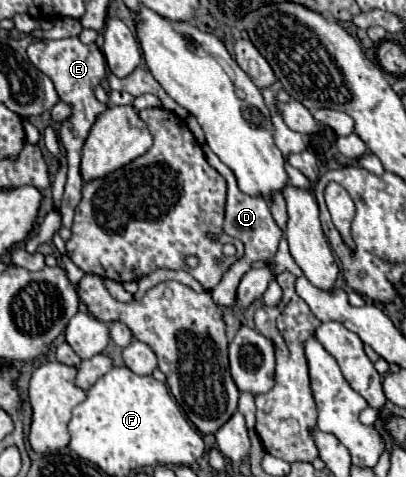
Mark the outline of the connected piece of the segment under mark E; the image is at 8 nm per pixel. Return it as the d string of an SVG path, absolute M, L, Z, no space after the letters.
M64 37L64 39L42 39L42 41L34 41L28 45L28 59L32 61L32 65L36 65L44 75L48 75L60 95L62 101L72 105L72 117L68 121L62 123L58 137L66 147L66 159L68 159L68 179L66 179L66 189L64 189L64 197L62 197L62 205L60 205L60 215L62 215L62 225L64 227L72 227L72 219L74 219L74 209L80 203L80 189L82 189L82 175L80 175L80 153L82 153L82 145L90 133L90 127L94 125L98 113L102 113L106 109L106 105L102 105L100 101L96 101L94 97L94 87L102 81L104 73L106 73L106 61L102 51L96 47L96 43L92 45L84 45L78 37Z

